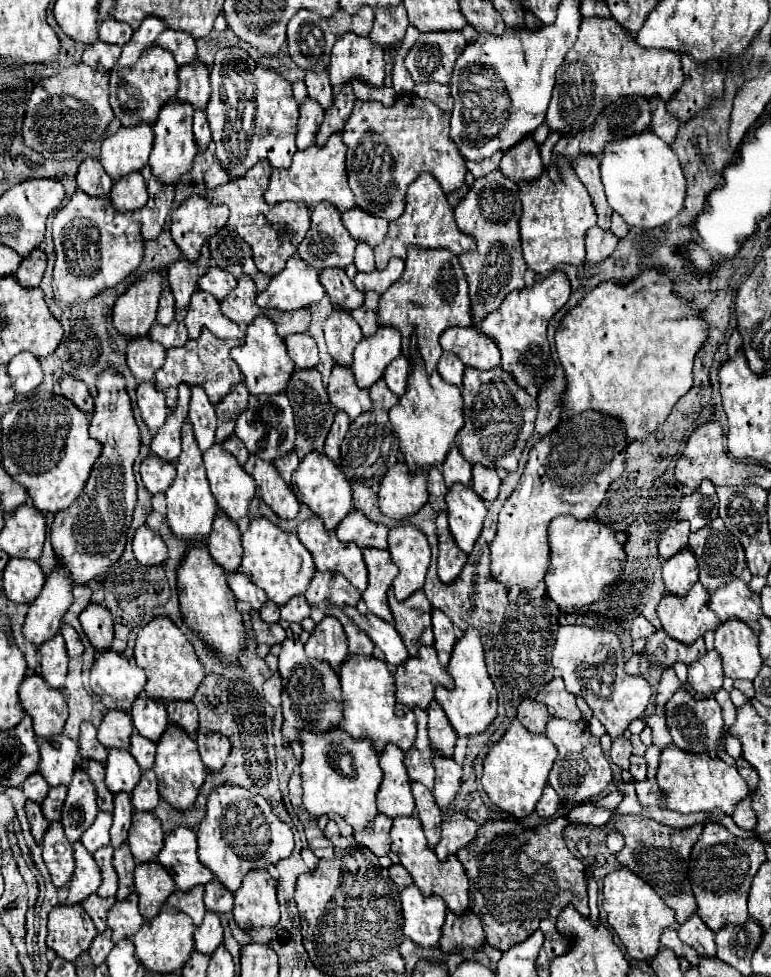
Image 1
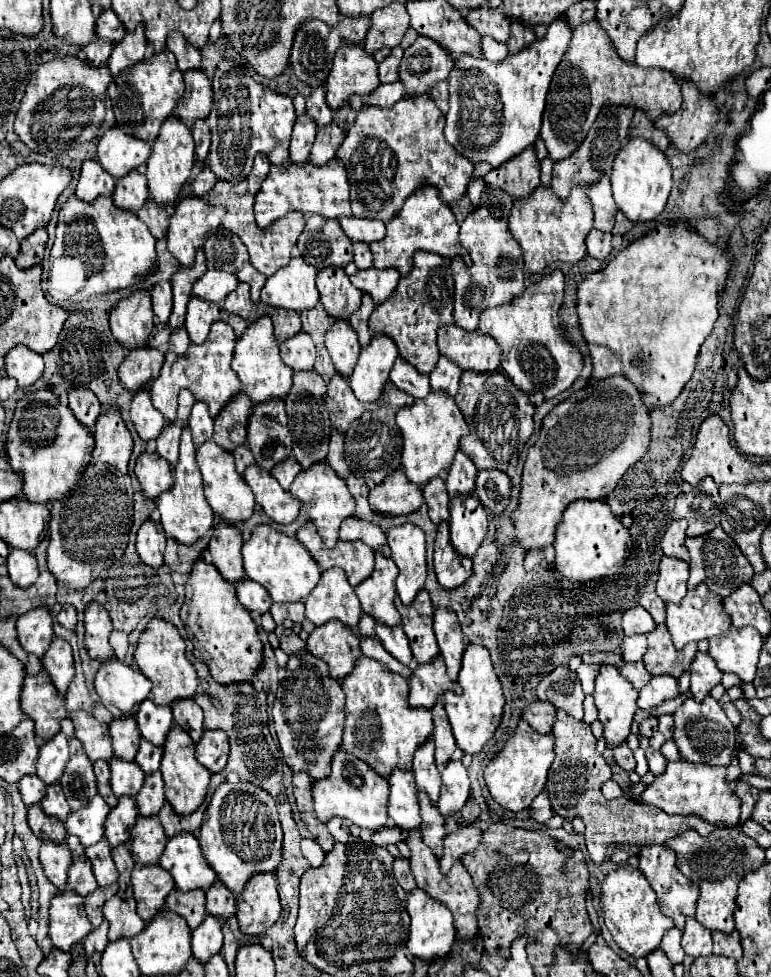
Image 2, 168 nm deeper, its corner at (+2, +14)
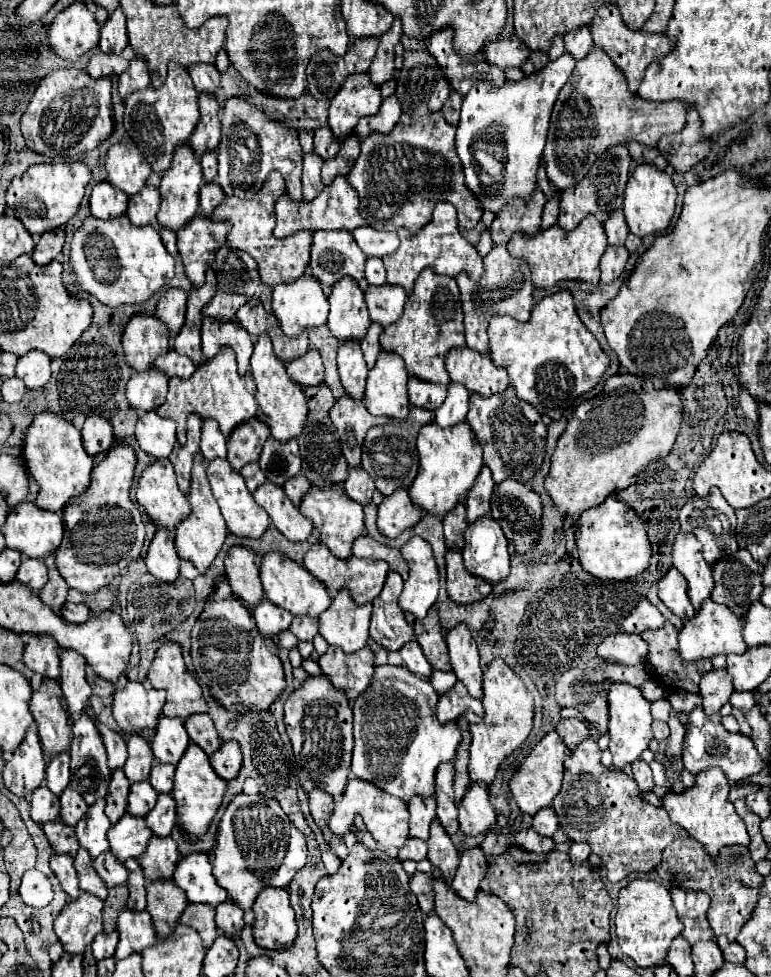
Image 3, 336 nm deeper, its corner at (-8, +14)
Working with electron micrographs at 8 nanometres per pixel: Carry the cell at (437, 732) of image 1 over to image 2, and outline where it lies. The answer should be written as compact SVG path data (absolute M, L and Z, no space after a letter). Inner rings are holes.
M437 699L437 703L433 705L431 709L433 713L433 743L435 743L435 761L437 765L445 765L445 761L451 759L457 743L455 743L455 737L451 733L451 725L449 725L449 719L447 719L447 713L443 709L443 701Z

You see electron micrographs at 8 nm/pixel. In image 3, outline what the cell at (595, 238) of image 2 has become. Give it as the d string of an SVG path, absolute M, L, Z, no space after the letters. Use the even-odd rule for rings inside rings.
M609 245L601 259L601 283L613 283L623 273L627 259L629 253L625 247L613 249L613 245Z

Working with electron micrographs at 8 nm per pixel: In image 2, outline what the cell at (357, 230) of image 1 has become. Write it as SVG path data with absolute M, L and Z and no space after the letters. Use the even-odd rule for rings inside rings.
M341 217L339 223L351 241L373 243L373 241L379 241L385 237L385 223L383 221L359 219L359 217Z

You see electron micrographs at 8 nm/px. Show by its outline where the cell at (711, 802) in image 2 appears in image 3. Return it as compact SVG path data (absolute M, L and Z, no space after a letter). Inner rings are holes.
M709 769L701 773L701 777L697 777L697 783L693 789L687 789L681 795L669 793L667 797L663 797L663 809L669 813L671 821L681 825L689 833L689 837L701 843L705 853L713 859L717 859L719 849L723 847L735 847L735 845L749 847L749 835L745 829L745 823L735 813L733 803L727 801L729 789L731 787L727 783L727 777L719 769Z

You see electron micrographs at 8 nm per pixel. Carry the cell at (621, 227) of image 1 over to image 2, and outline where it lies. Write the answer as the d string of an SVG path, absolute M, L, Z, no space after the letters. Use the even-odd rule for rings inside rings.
M617 211L617 215L615 215L615 225L613 225L613 235L623 235L623 233L627 233L629 229L633 227L633 223L621 213L621 211Z

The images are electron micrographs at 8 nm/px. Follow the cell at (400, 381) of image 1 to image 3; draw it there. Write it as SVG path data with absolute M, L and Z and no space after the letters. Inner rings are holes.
M409 379L409 401L415 407L435 411L447 397L447 385L429 385L427 381Z

